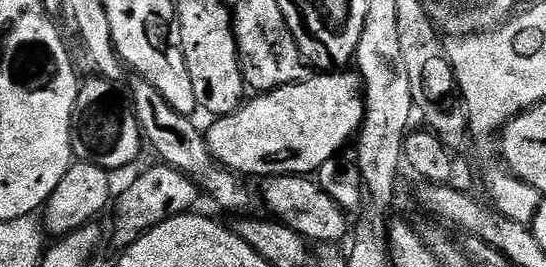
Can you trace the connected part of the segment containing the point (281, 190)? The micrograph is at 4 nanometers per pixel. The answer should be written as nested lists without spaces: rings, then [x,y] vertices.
[[[274,174],[272,178],[264,179],[260,186],[260,201],[262,198],[266,208],[270,210],[266,211],[276,221],[302,234],[310,243],[337,244],[333,242],[343,241],[345,233],[346,238],[350,233],[350,215],[338,202],[331,200],[331,196],[327,196],[327,192],[312,177],[303,174]]]

